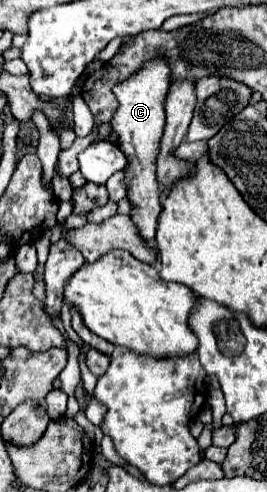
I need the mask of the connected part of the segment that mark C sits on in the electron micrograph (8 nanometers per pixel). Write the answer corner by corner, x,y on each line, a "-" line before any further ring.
153,59
147,61
141,71
131,75
131,79
113,87
113,93
119,99
119,109
111,121
111,127
119,135
121,151
127,155
127,165
123,171
125,171
127,197
135,207
131,211
131,217
149,247
155,247
157,217
161,213
161,191
155,181
155,155
159,151
159,139
163,135
163,125
165,125
163,103
169,91
169,89
161,89
159,85
163,85
167,79
169,79
169,67
165,59

